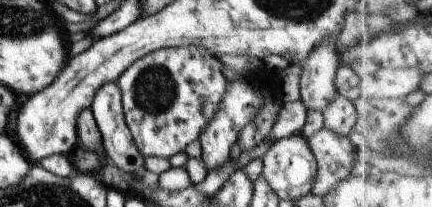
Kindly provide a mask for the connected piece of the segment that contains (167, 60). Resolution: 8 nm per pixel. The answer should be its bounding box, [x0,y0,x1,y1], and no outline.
[117,46,228,159]

